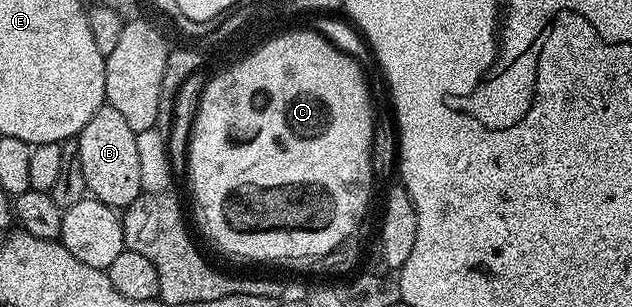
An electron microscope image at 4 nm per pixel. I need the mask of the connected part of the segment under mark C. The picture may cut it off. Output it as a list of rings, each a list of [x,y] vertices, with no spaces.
[[[287,30],[285,39],[277,40],[277,43],[268,43],[257,53],[251,54],[245,60],[238,59],[233,65],[235,65],[234,68],[219,73],[214,80],[210,79],[206,83],[189,136],[187,179],[189,178],[190,182],[193,183],[193,196],[197,199],[197,208],[201,211],[202,218],[205,219],[206,230],[213,235],[214,242],[223,251],[230,252],[233,256],[242,256],[245,260],[301,260],[301,262],[305,262],[310,256],[322,256],[335,250],[335,246],[339,246],[339,242],[350,239],[356,233],[353,231],[356,230],[357,223],[364,218],[365,211],[369,208],[369,195],[373,192],[373,100],[369,97],[369,88],[365,85],[365,76],[361,73],[360,66],[347,53],[340,52],[331,41],[324,40],[319,33],[295,32],[295,30]]]

